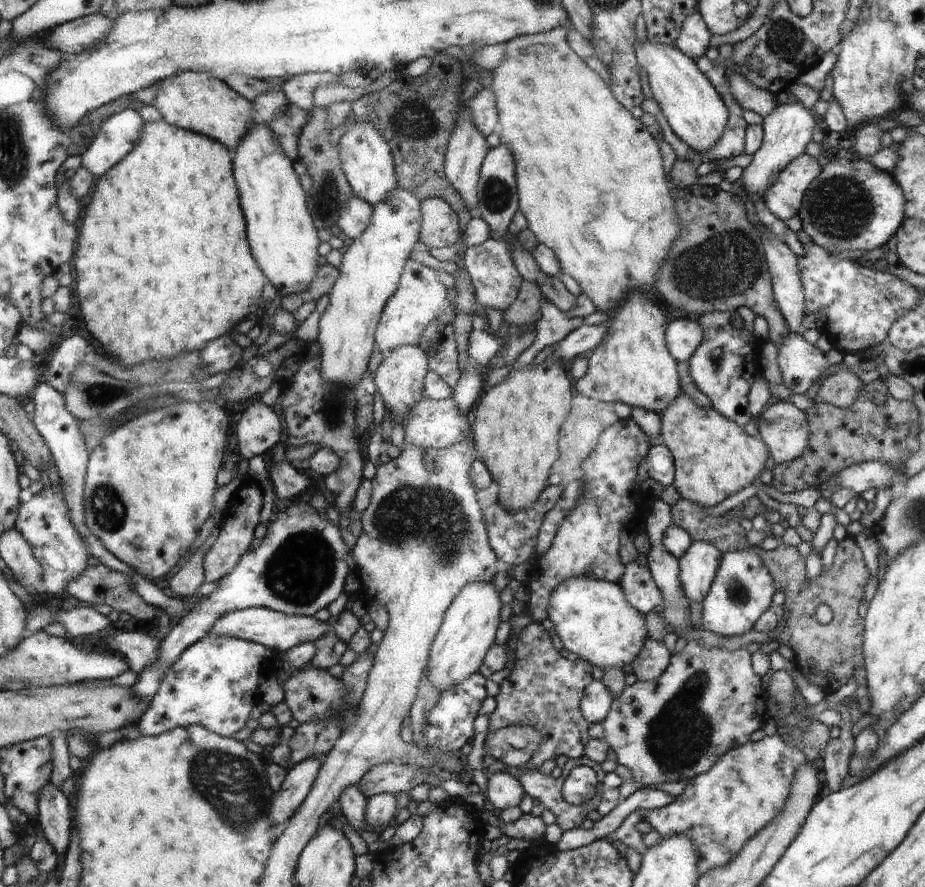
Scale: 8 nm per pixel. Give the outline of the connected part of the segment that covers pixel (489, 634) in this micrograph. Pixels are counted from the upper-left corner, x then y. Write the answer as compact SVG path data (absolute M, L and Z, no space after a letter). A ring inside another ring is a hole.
M468 584L446 612L443 624L431 647L430 663L427 665L428 678L440 692L459 687L483 666L486 652L494 644L494 636L500 624L500 594L490 584Z

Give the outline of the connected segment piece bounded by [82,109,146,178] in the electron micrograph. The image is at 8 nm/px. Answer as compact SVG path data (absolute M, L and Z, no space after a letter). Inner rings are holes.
M126 109L104 122L98 136L82 154L82 165L100 178L124 160L140 142L146 123L138 110Z

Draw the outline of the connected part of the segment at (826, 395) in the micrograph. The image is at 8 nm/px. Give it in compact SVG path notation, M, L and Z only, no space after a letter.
M840 370L831 372L820 384L817 399L822 403L836 405L838 408L848 408L856 402L860 388L864 382L852 371Z

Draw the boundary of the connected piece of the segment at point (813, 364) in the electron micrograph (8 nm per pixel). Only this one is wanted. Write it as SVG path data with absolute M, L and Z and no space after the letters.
M792 331L788 332L788 340L777 346L778 366L782 372L783 384L788 390L792 390L793 394L806 395L810 386L820 380L830 366L828 354L826 352L822 354L823 350L818 350L818 347L816 344L808 344L801 334L794 334Z

